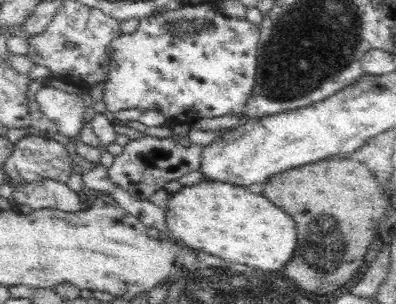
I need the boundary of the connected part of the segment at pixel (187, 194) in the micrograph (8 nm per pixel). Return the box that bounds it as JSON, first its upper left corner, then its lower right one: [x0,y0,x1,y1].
[166,181,297,272]

